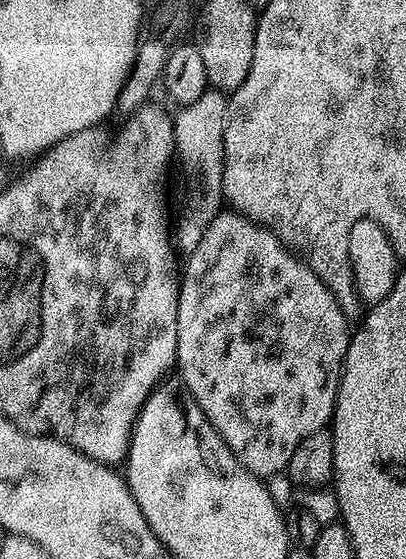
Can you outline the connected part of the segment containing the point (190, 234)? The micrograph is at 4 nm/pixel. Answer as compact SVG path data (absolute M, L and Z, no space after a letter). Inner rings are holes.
M208 88L204 96L198 97L195 103L183 106L173 115L174 145L179 159L190 165L194 173L194 182L198 185L198 198L190 202L186 216L176 224L176 246L182 249L183 255L196 252L204 228L212 224L224 210L222 196L222 177L224 176L224 128L228 120L228 98L223 91Z

